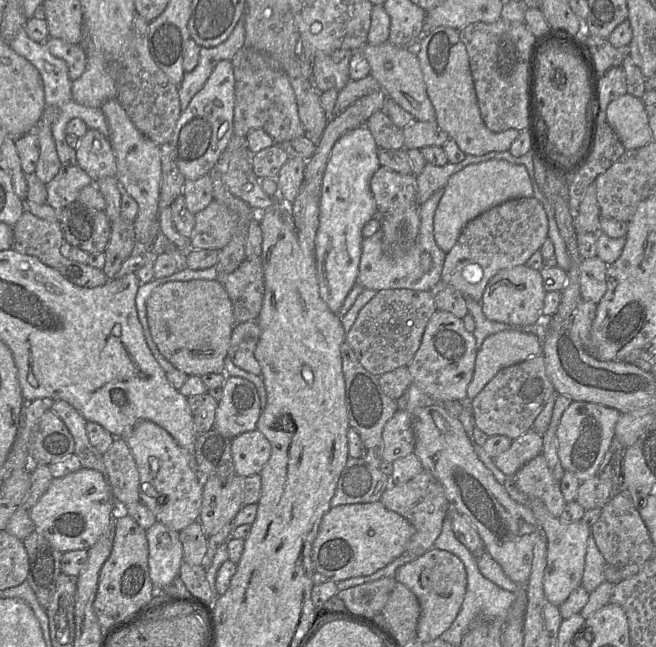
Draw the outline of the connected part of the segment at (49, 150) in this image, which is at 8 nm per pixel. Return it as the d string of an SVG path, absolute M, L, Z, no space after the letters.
M40 124L35 128L39 142L39 158L35 168L35 175L43 184L48 184L59 172L62 166L52 135L52 125Z

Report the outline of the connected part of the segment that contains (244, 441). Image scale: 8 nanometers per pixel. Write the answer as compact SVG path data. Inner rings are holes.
M258 429L232 439L231 452L236 474L247 477L259 474L271 456L271 444Z

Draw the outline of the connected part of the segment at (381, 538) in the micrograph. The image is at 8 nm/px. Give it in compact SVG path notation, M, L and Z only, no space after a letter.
M381 501L331 507L321 521L313 543L314 572L318 571L336 583L353 577L371 575L403 555L414 532L414 526L406 518L387 509Z

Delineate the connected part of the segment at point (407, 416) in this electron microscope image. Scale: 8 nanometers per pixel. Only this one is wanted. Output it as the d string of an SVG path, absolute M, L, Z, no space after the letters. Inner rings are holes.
M397 410L387 421L382 433L383 460L393 463L395 460L412 454L415 437L411 424L411 414L406 410Z

